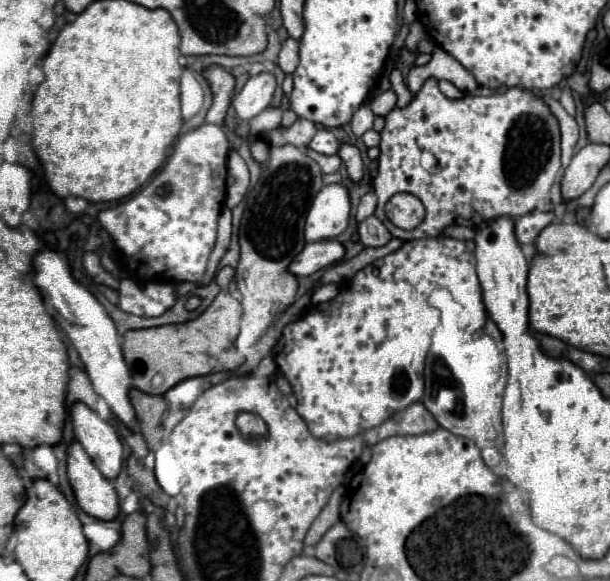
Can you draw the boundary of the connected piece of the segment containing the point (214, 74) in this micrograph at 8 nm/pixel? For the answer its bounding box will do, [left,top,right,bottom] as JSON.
[205,65,235,125]

